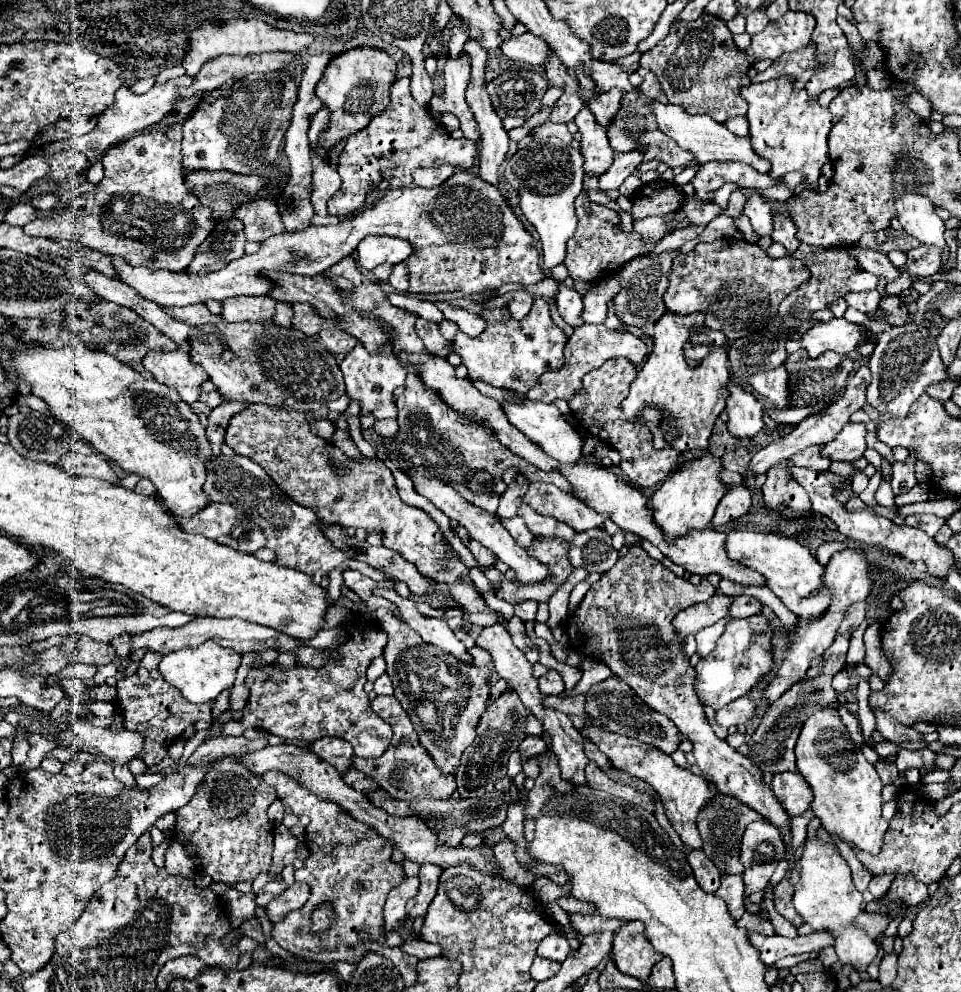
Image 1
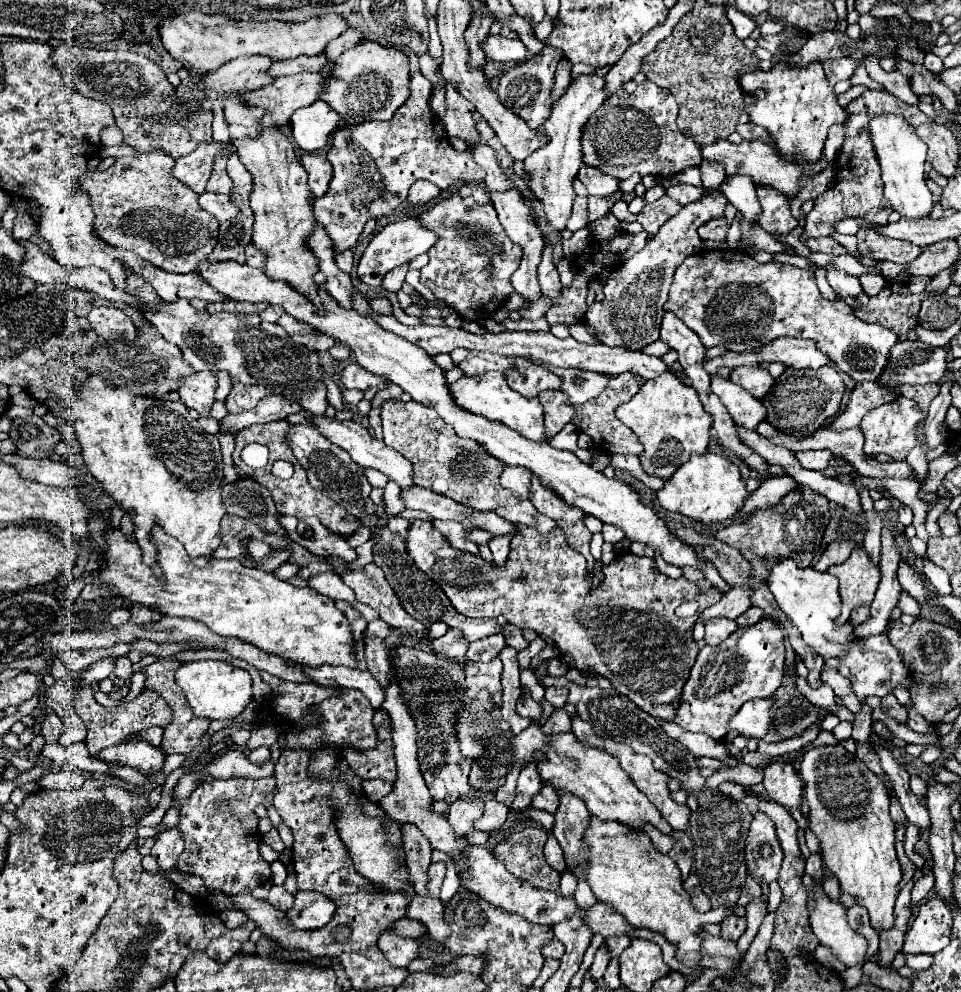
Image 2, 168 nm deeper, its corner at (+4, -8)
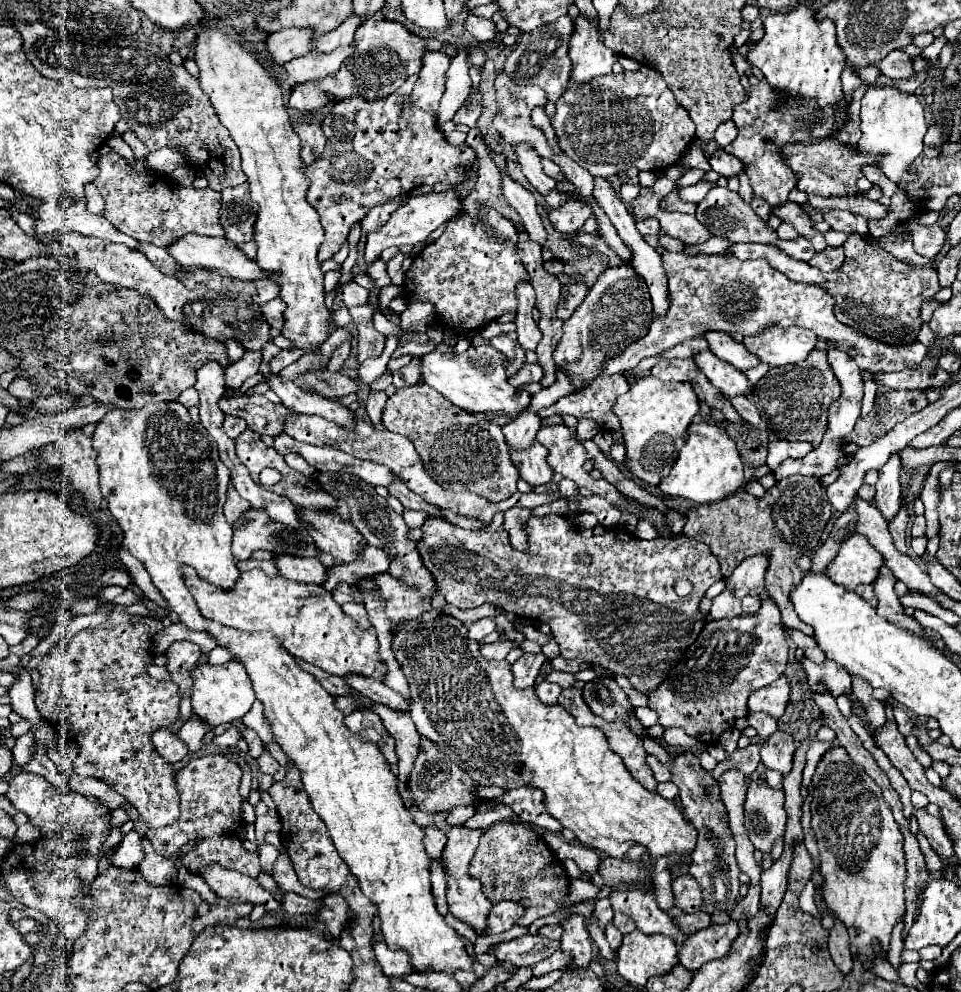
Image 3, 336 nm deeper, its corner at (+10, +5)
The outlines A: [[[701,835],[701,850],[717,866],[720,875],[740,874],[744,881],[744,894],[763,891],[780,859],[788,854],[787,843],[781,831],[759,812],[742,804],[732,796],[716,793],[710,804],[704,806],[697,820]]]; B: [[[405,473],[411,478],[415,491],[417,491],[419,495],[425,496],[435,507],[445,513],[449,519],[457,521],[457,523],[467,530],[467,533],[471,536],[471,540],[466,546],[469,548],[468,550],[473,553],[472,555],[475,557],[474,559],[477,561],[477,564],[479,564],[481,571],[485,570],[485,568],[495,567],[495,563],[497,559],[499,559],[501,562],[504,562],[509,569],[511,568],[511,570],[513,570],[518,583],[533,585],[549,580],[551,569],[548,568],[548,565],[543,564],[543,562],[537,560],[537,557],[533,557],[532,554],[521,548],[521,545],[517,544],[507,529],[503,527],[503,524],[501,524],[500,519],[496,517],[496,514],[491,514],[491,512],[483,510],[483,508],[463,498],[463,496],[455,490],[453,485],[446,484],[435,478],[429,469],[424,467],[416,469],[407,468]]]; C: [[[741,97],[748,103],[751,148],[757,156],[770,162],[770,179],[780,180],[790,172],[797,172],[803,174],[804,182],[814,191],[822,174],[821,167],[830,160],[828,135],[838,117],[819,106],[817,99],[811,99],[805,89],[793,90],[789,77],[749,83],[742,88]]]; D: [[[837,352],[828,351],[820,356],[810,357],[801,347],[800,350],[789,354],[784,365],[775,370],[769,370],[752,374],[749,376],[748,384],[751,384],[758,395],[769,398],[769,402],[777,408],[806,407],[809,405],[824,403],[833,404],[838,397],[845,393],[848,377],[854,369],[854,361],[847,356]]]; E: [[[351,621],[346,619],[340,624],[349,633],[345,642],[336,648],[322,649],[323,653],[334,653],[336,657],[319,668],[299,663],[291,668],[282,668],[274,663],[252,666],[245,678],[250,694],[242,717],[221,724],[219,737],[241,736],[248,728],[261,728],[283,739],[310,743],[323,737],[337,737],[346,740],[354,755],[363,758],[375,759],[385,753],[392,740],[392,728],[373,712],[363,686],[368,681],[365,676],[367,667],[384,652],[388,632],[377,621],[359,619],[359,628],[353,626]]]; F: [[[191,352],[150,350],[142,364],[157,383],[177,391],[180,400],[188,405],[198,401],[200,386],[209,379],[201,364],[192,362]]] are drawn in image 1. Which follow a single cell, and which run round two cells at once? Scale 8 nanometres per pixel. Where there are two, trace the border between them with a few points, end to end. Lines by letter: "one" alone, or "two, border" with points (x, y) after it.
A: two, border (765, 821), (751, 821), (741, 832), (738, 860), (741, 864), (742, 874)
B: two, border (471, 539), (482, 543), (498, 558)
C: one
D: two, border (784, 364), (788, 374), (790, 405)
E: one
F: one

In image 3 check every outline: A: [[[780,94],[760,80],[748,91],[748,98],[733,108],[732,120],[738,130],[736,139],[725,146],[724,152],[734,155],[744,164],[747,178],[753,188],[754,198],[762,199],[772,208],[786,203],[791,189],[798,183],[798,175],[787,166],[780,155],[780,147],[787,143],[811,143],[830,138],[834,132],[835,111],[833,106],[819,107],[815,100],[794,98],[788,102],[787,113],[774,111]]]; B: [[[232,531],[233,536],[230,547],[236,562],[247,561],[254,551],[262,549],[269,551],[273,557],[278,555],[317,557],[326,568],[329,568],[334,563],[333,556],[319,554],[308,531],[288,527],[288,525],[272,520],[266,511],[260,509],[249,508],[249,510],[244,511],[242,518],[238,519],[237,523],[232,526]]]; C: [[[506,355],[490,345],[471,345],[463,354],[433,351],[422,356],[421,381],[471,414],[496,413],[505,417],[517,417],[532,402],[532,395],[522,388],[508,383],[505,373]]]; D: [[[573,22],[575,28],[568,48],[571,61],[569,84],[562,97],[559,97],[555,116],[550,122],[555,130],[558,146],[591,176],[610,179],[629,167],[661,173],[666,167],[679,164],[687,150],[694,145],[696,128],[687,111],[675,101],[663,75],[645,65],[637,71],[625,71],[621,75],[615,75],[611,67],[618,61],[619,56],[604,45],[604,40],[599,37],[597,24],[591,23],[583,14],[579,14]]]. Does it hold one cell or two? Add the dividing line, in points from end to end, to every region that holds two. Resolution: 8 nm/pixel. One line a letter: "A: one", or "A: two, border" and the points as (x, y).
A: one
B: one
C: one
D: two, border (611, 72), (599, 75), (589, 82), (579, 85), (569, 83)

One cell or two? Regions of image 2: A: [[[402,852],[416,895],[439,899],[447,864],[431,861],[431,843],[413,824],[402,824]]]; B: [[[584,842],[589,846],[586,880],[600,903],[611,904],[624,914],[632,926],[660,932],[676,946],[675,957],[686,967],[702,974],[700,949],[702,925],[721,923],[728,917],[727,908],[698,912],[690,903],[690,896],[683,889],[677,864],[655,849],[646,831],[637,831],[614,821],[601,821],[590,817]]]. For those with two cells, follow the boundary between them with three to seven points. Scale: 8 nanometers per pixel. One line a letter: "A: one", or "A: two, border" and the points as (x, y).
A: two, border (431, 861), (427, 871), (427, 891), (429, 895)
B: one

